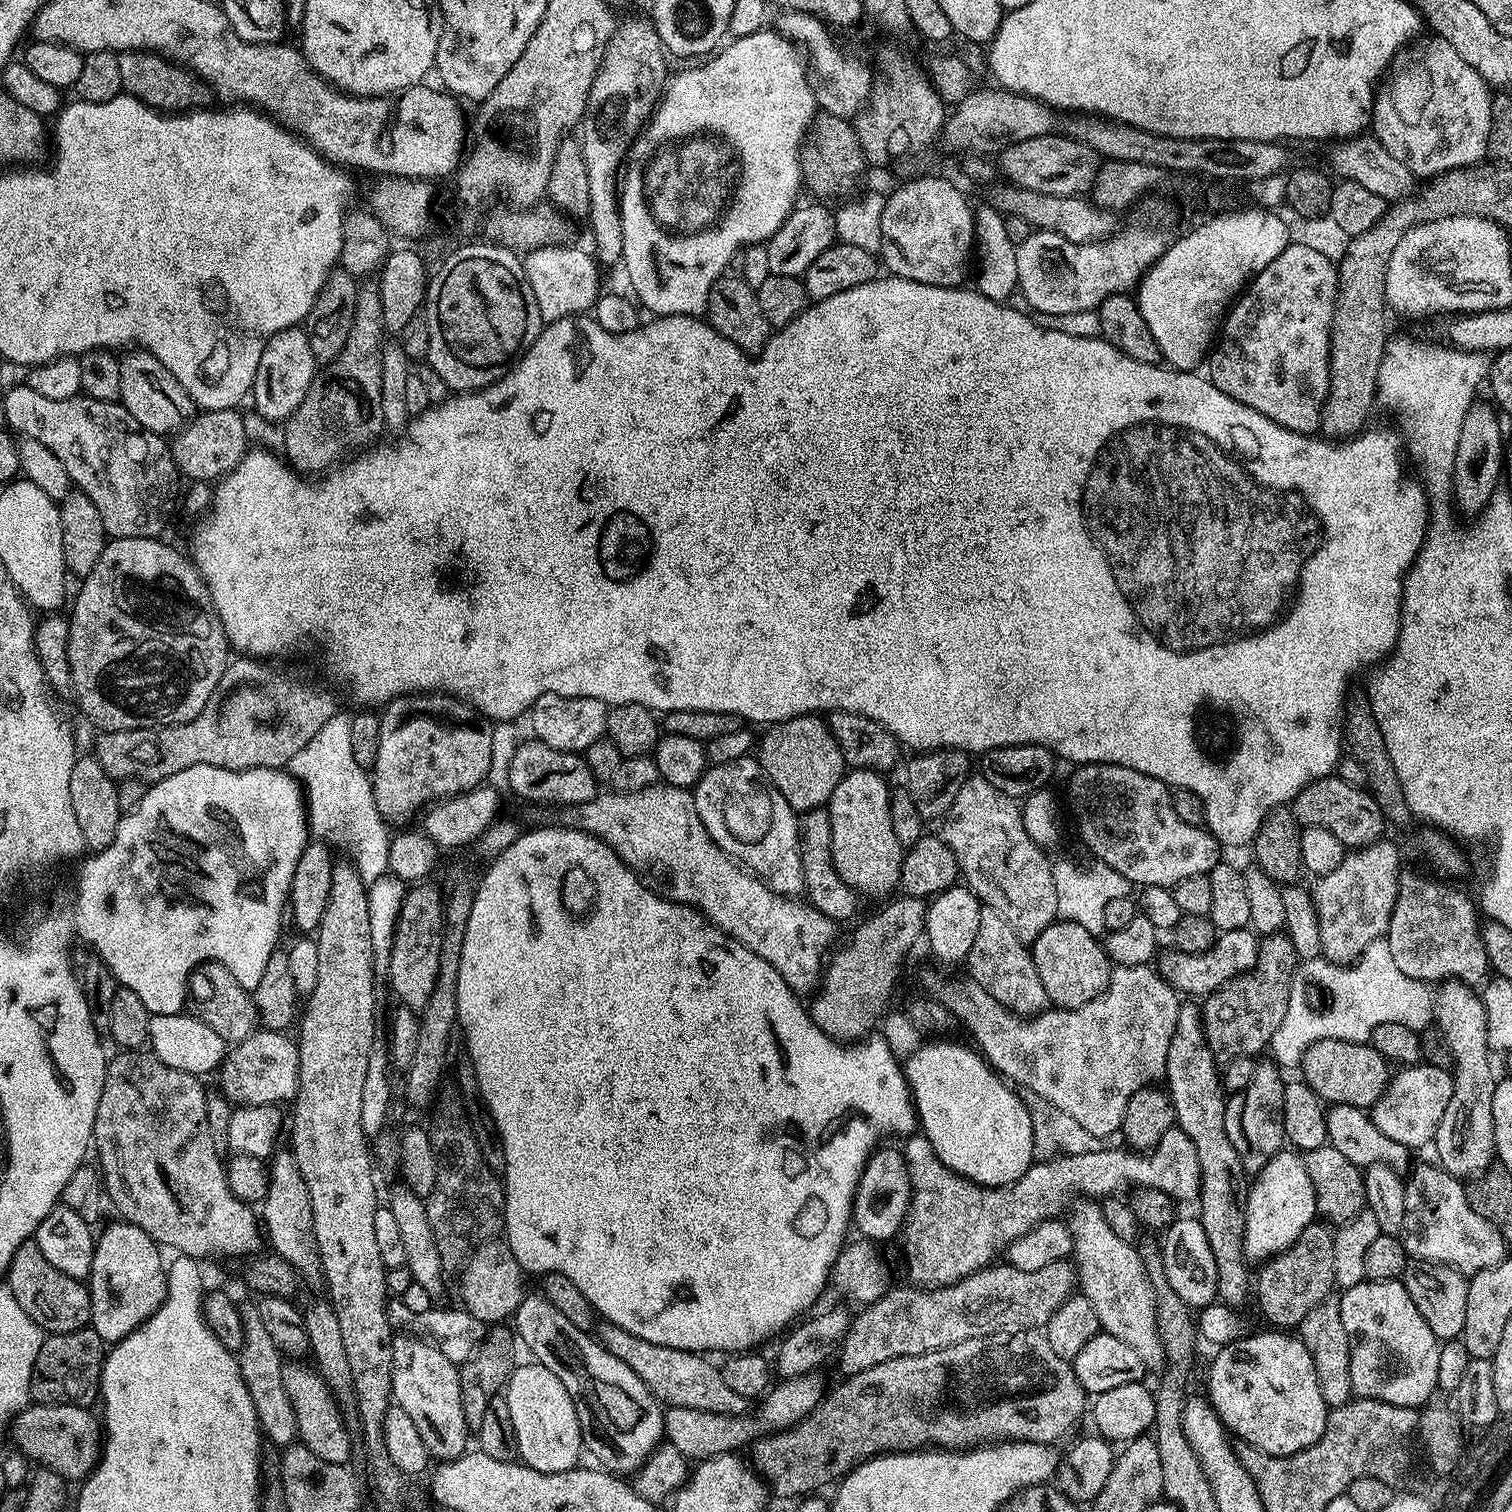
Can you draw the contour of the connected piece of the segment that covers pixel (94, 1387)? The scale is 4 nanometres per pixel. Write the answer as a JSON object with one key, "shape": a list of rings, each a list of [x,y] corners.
{"shape":[[[90,1326],[79,1328],[73,1332],[58,1332],[49,1335],[44,1345],[38,1350],[38,1358],[34,1362],[30,1390],[31,1399],[37,1404],[57,1404],[58,1406],[78,1406],[91,1409],[100,1395],[100,1375],[104,1369],[106,1345],[104,1340]]]}

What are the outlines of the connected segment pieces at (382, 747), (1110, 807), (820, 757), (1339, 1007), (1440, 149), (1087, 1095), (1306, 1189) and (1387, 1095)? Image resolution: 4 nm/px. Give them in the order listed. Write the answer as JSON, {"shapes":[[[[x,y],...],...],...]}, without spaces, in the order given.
{"shapes":[[[[405,694],[396,697],[380,716],[378,762],[374,769],[376,804],[385,817],[396,816],[418,804],[471,792],[487,781],[492,729],[471,704],[452,694]]],[[[1086,764],[1077,767],[1075,771],[1068,780],[1068,796],[1080,819],[1080,836],[1085,846],[1100,859],[1097,861],[1122,874],[1129,885],[1153,884],[1156,888],[1167,889],[1182,878],[1205,875],[1221,863],[1221,849],[1211,833],[1203,827],[1200,829],[1187,824],[1172,809],[1172,800],[1168,797],[1169,785],[1146,774],[1138,774],[1138,770],[1118,767],[1116,764]]],[[[815,715],[795,716],[793,720],[783,721],[771,729],[772,732],[764,742],[764,746],[758,753],[761,768],[772,787],[780,791],[782,798],[792,807],[793,812],[805,814],[816,808],[824,808],[828,799],[834,794],[834,786],[842,779],[846,771],[846,765],[840,748],[830,737],[829,731],[823,723],[820,724]]],[[[1387,939],[1370,942],[1370,946],[1366,946],[1364,952],[1347,966],[1327,958],[1319,959],[1305,970],[1304,976],[1310,983],[1328,992],[1332,1001],[1327,1001],[1328,1016],[1324,1016],[1324,1020],[1300,1020],[1300,1024],[1296,1024],[1300,1032],[1304,1032],[1304,1028],[1316,1028],[1320,1036],[1329,1040],[1366,1044],[1371,1041],[1374,1030],[1386,1022],[1398,1022],[1419,1033],[1433,1023],[1434,994],[1432,998],[1428,989],[1431,987],[1425,981],[1410,978],[1398,970]]],[[[1437,43],[1437,48],[1432,48],[1428,52],[1428,57],[1421,62],[1420,68],[1412,68],[1409,72],[1404,72],[1392,84],[1392,89],[1389,92],[1381,91],[1376,97],[1376,107],[1372,113],[1372,123],[1370,125],[1375,139],[1379,140],[1380,147],[1386,149],[1394,158],[1398,158],[1398,162],[1402,162],[1402,166],[1406,166],[1412,171],[1413,177],[1432,176],[1428,178],[1440,178],[1449,172],[1457,170],[1468,170],[1476,164],[1480,159],[1485,159],[1488,156],[1488,135],[1492,129],[1492,109],[1494,107],[1493,97],[1490,95],[1488,83],[1478,74],[1478,70],[1474,70],[1474,66],[1470,66],[1466,62],[1462,62],[1462,58],[1458,58],[1458,54],[1451,46],[1446,43]]],[[[1147,964],[1113,967],[1108,977],[1107,987],[1090,1002],[1086,1002],[1086,1006],[1063,1010],[1045,1010],[1036,1015],[1036,1024],[1028,1024],[1028,1028],[1032,1028],[1032,1084],[1036,1084],[1036,1091],[1031,1095],[1041,1096],[1043,1100],[1050,1102],[1050,1106],[1058,1106],[1058,1110],[1062,1110],[1062,1114],[1070,1114],[1070,1118],[1074,1118],[1074,1122],[1078,1122],[1078,1126],[1082,1126],[1082,1130],[1086,1130],[1090,1134],[1108,1138],[1111,1132],[1119,1133],[1124,1123],[1126,1102],[1130,1102],[1130,1098],[1137,1089],[1145,1085],[1147,1080],[1144,1079],[1147,1078],[1148,1072],[1154,1071],[1155,1068],[1157,1071],[1166,1062],[1170,1050],[1170,1038],[1176,1033],[1181,1003],[1182,1000],[1177,989],[1173,988],[1155,967]]],[[[1281,1150],[1256,1177],[1248,1194],[1248,1209],[1243,1209],[1245,1249],[1275,1254],[1289,1248],[1317,1219],[1316,1191],[1303,1159],[1295,1151]]],[[[1427,1062],[1404,1066],[1399,1069],[1400,1072],[1391,1077],[1388,1083],[1388,1089],[1384,1092],[1382,1098],[1373,1104],[1370,1109],[1372,1120],[1378,1126],[1386,1138],[1398,1142],[1405,1150],[1420,1148],[1423,1144],[1431,1145],[1436,1139],[1436,1131],[1442,1122],[1442,1114],[1446,1114],[1446,1106],[1450,1106],[1452,1097],[1453,1073],[1447,1068],[1439,1068]]]]}

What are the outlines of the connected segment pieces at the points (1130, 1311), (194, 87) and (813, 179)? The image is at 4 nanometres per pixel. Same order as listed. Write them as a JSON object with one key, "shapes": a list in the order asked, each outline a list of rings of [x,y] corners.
{"shapes":[[[[1099,1215],[1084,1216],[1074,1226],[1073,1259],[1080,1279],[1081,1295],[1087,1297],[1098,1314],[1101,1329],[1133,1346],[1140,1355],[1157,1352],[1162,1343],[1157,1320],[1155,1289],[1136,1247],[1118,1238]]],[[[147,50],[119,53],[122,86],[127,95],[168,114],[184,114],[189,110],[204,110],[213,103],[213,89],[195,72],[171,59]]],[[[821,115],[802,148],[802,180],[807,191],[809,188],[820,202],[848,196],[855,190],[864,170],[866,163],[855,127],[843,116]]]]}

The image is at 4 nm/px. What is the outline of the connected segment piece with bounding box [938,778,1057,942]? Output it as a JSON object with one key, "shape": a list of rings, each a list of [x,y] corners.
{"shape":[[[983,778],[972,779],[965,779],[951,793],[952,801],[948,804],[944,825],[938,829],[939,835],[954,850],[956,861],[960,863],[963,883],[975,894],[977,901],[983,907],[994,909],[1014,930],[1018,939],[1031,942],[1042,930],[1046,930],[1048,924],[1057,919],[1052,868],[1044,865],[1044,860],[1040,857],[1041,849],[1029,840],[1027,832],[1024,831],[1022,812],[1017,801],[994,790],[994,786],[990,786],[990,782]]]}

